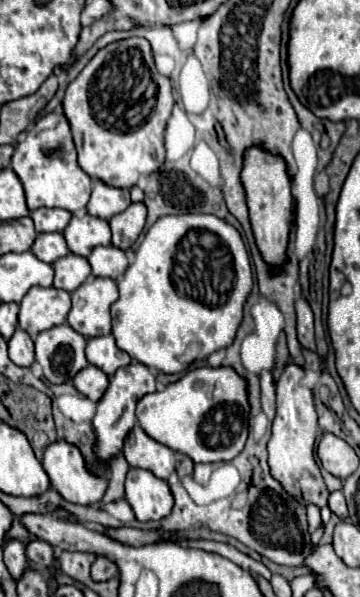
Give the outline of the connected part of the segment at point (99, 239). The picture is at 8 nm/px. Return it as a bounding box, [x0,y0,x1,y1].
[64,215,110,257]

